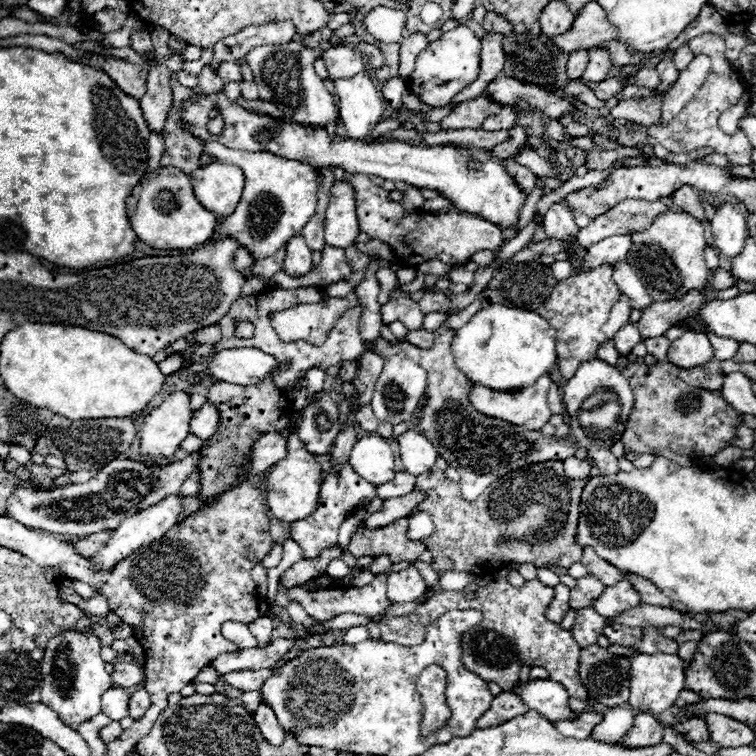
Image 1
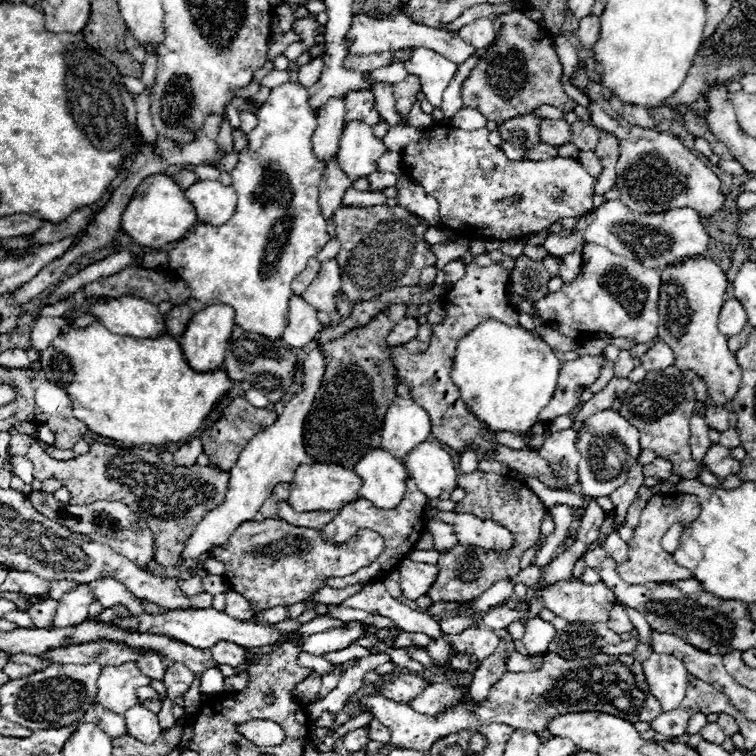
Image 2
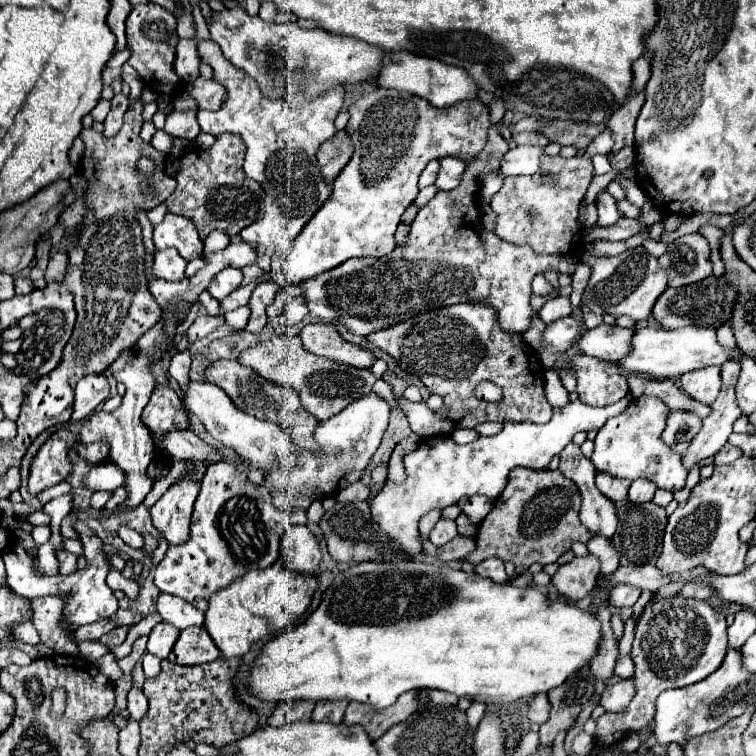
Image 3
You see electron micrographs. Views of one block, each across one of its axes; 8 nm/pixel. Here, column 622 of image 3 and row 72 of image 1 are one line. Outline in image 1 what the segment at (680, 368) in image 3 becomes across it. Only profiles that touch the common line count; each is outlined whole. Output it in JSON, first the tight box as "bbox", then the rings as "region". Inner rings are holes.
{"bbox":[334,70,382,138],"region":[[[362,70],[352,78],[334,80],[340,120],[350,138],[366,138],[368,132],[380,122],[382,92],[376,88],[372,76]]]}

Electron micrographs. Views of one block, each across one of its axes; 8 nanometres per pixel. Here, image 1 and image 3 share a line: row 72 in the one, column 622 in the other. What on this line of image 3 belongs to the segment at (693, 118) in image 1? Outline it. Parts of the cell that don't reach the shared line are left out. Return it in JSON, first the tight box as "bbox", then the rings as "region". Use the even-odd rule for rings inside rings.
{"bbox":[596,596,726,748],"region":[[[672,596],[648,606],[638,618],[636,638],[630,654],[636,666],[636,696],[622,712],[606,712],[596,720],[596,744],[610,748],[622,740],[622,736],[618,738],[616,732],[638,732],[646,728],[654,718],[654,702],[660,692],[668,688],[684,688],[704,680],[720,668],[726,652],[726,618],[722,616],[720,620],[720,612],[708,602]]]}

